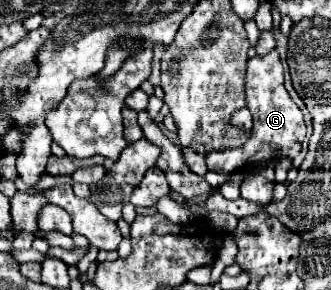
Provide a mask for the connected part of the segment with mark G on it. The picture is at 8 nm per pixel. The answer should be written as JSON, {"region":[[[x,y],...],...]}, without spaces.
{"region":[[[272,50],[266,56],[254,56],[248,60],[246,68],[246,108],[252,112],[252,136],[242,148],[234,150],[220,150],[206,154],[206,166],[218,174],[234,174],[242,170],[246,164],[252,162],[266,162],[276,158],[294,158],[300,152],[306,124],[302,118],[300,108],[290,98],[288,90],[284,88],[284,70],[278,58],[278,50]]]}

